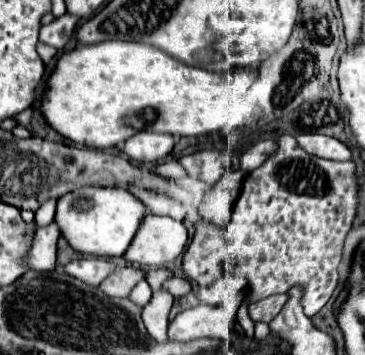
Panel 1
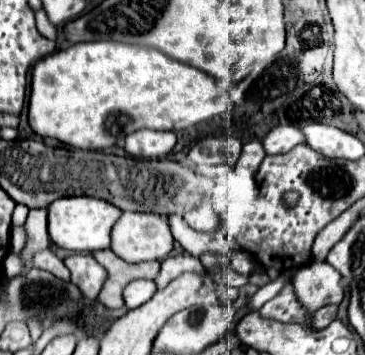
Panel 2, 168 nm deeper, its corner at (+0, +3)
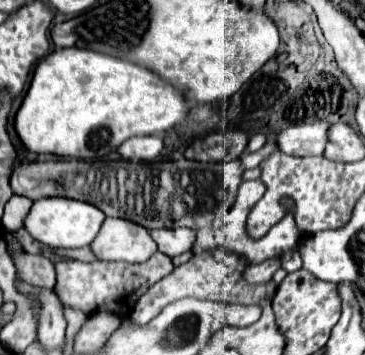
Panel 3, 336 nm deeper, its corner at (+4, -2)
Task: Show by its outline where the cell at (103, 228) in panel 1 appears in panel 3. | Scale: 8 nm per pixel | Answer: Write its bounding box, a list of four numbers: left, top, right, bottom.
[24,198,104,248]

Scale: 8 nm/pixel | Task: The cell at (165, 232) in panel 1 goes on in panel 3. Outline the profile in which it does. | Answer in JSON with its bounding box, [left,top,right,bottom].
[90,218,158,262]

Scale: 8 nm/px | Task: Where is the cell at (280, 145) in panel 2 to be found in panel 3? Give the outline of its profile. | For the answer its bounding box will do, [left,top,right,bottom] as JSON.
[276,122,330,156]

